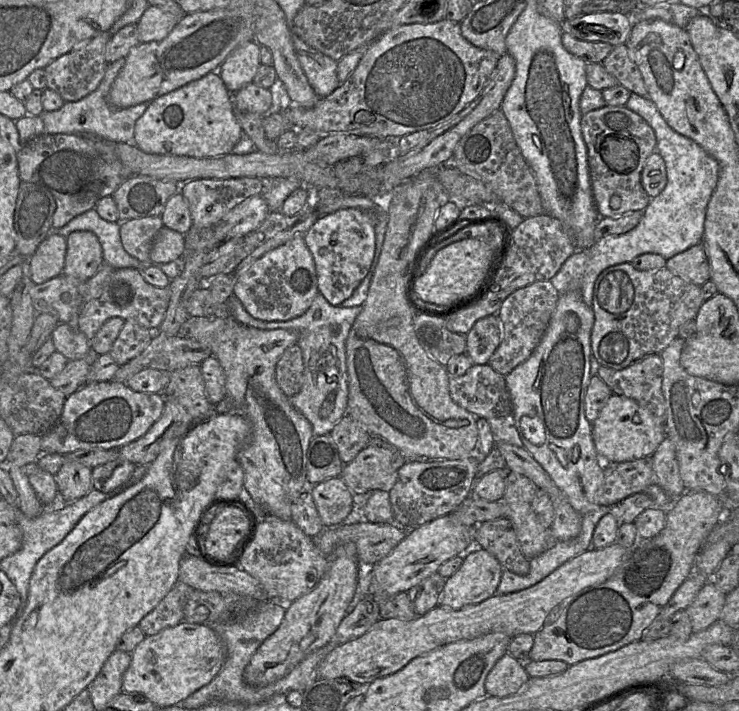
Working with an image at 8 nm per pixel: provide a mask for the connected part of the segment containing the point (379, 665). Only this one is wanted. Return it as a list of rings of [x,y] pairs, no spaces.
[[[616,543],[600,549],[590,548],[529,588],[507,594],[495,593],[478,604],[460,609],[438,605],[410,621],[380,619],[361,637],[335,646],[318,666],[319,678],[371,684],[378,678],[398,672],[414,658],[458,640],[470,640],[493,632],[502,632],[510,638],[522,633],[533,635],[542,628],[550,612],[566,598],[610,578],[630,551]]]

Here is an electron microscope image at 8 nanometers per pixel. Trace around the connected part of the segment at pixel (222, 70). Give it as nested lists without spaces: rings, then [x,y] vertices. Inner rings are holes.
[[[256,41],[247,42],[233,50],[217,68],[231,94],[253,82],[261,64],[259,47]]]

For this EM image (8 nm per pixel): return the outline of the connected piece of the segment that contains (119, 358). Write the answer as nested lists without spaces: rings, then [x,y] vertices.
[[[126,320],[109,353],[121,367],[138,356],[154,336],[154,330],[145,328],[134,320]]]

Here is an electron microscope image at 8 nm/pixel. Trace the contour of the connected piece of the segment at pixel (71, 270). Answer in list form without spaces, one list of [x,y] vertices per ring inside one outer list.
[[[75,231],[66,237],[66,257],[62,274],[84,283],[103,264],[103,253],[97,236],[89,231]]]

